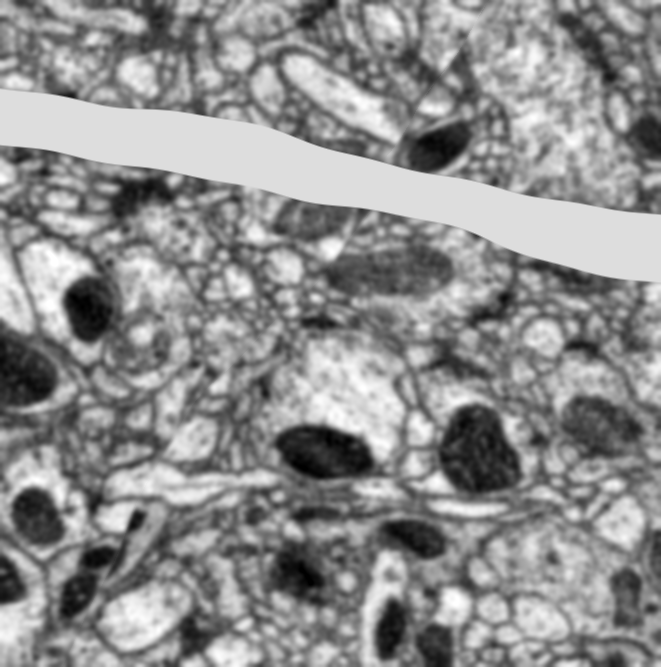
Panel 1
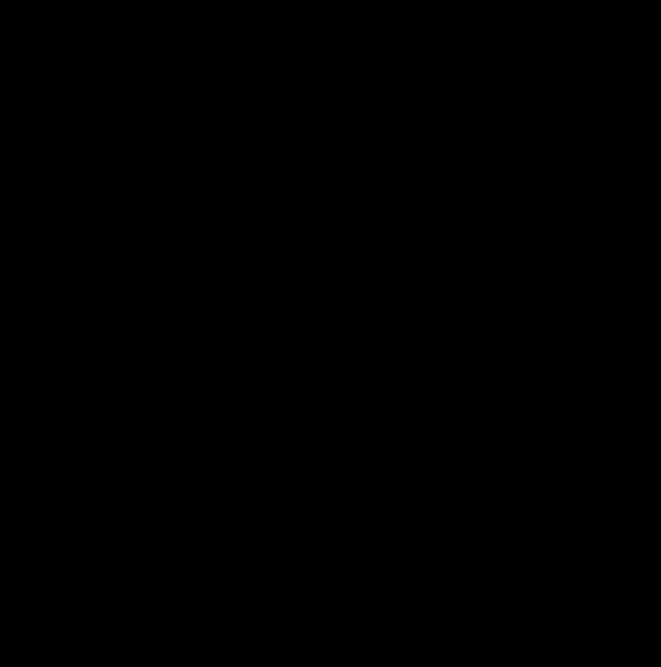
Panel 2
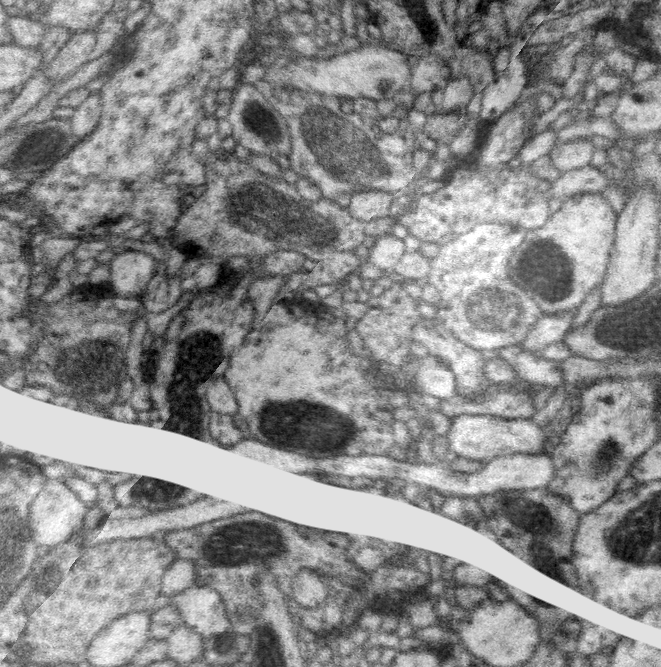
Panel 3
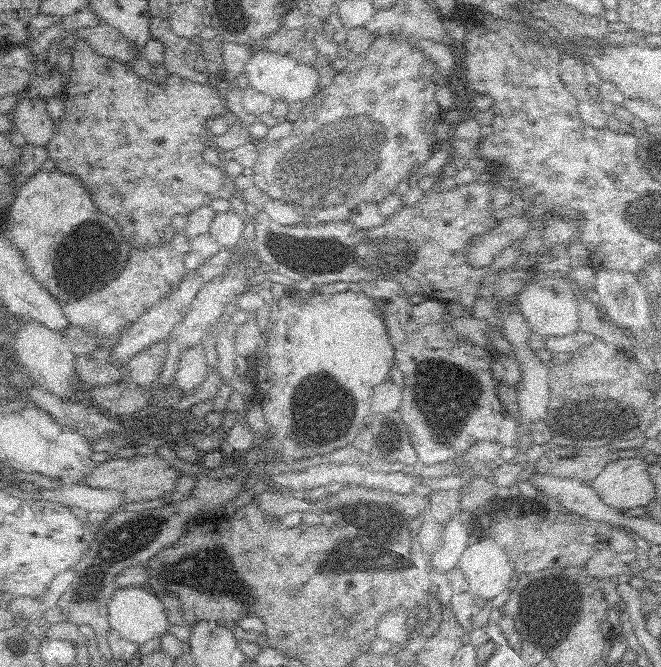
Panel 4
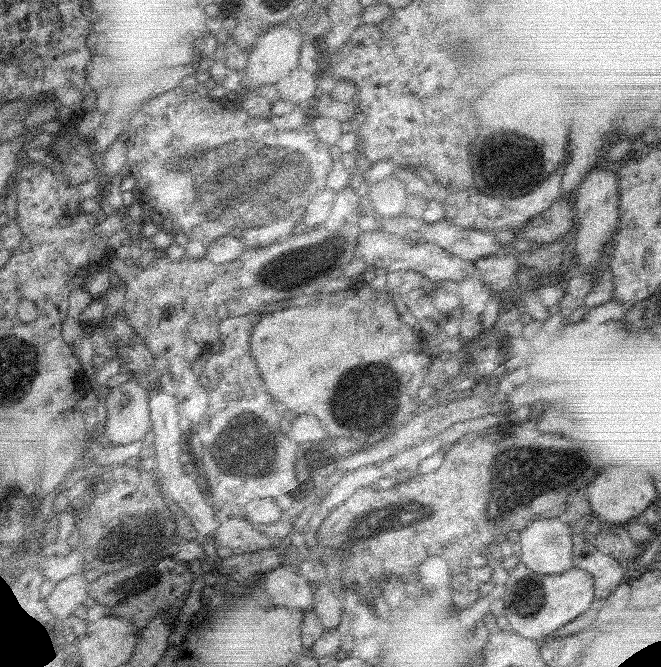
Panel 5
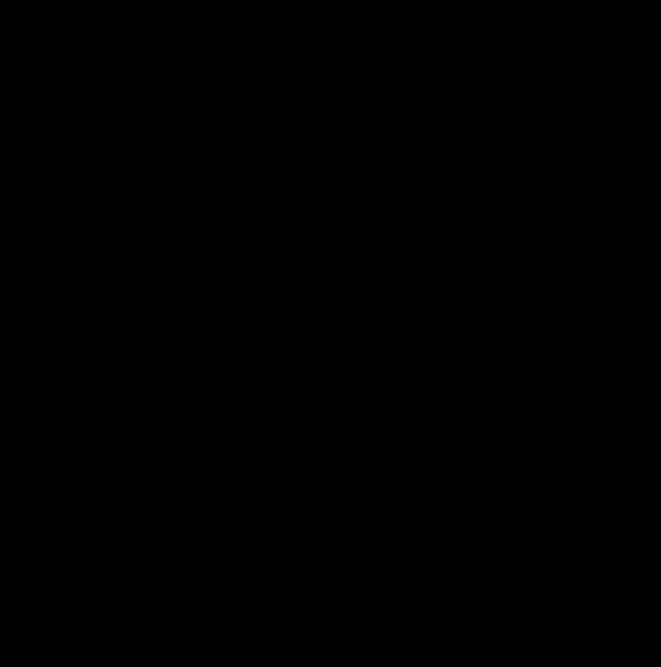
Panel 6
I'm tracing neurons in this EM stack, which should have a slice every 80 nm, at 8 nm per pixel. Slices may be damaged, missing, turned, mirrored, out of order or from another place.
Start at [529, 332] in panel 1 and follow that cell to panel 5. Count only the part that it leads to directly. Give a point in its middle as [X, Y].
[127, 420]

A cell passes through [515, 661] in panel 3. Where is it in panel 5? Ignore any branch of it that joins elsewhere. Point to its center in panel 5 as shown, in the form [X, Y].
[619, 494]

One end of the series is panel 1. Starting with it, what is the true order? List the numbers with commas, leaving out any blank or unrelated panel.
1, 3, 4, 5

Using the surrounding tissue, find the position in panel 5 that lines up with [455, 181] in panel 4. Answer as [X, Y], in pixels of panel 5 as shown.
[145, 256]

